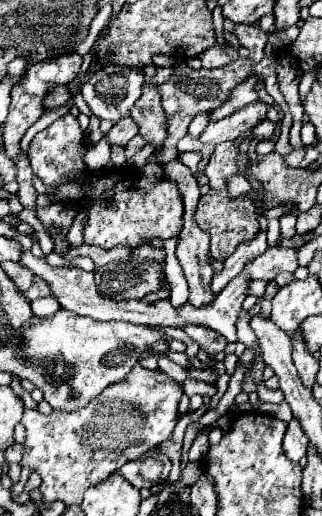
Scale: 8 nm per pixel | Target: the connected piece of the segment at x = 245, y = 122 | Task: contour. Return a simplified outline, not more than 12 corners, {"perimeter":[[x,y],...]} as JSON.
{"perimeter":[[256,101],[208,123],[202,143],[222,143],[250,131],[276,103]]}

